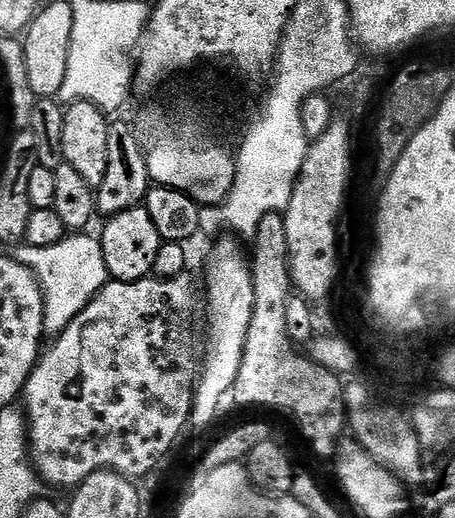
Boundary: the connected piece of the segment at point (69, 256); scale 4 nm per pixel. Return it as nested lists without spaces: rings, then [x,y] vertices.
[[[67,234],[56,246],[22,246],[17,249],[16,258],[24,266],[31,268],[38,284],[42,287],[44,298],[44,333],[47,337],[56,338],[76,317],[98,296],[99,290],[108,283],[108,273],[101,239],[94,240],[90,234]]]

